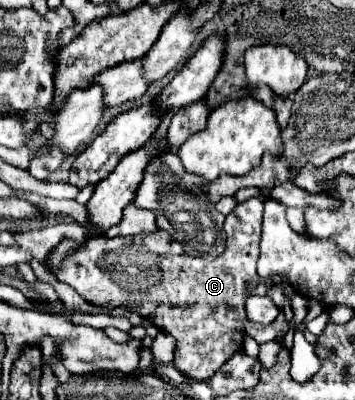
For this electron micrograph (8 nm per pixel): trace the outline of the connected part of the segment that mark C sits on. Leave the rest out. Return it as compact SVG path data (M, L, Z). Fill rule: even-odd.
M249 198L235 206L231 214L225 216L225 252L217 256L213 262L201 262L195 264L195 258L191 258L187 252L183 252L183 246L179 242L169 244L169 252L153 252L153 260L145 262L145 258L139 258L131 264L117 264L111 266L111 262L103 260L103 252L97 252L97 258L91 258L91 240L83 242L81 248L69 256L59 270L55 270L57 280L73 286L81 298L95 306L125 306L129 310L135 310L139 316L147 318L151 324L155 324L161 332L171 334L177 344L173 352L173 366L183 372L191 382L209 382L213 372L227 362L235 354L235 350L243 350L245 340L245 300L253 288L261 282L255 270L257 256L259 256L259 238L261 238L261 218L263 218L263 202L259 198Z

